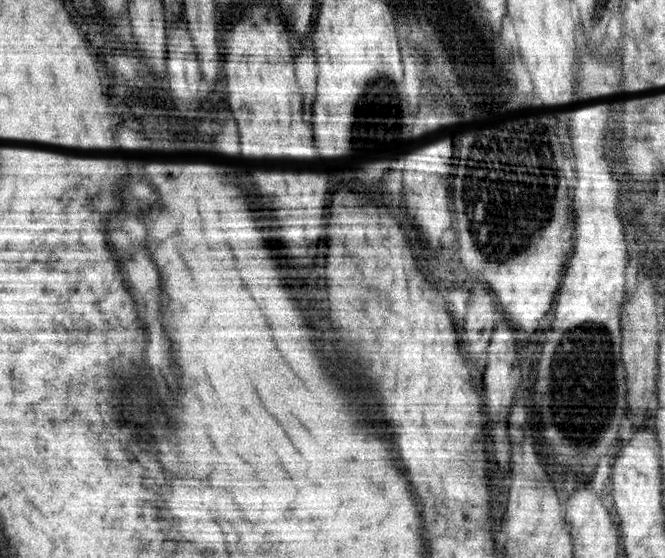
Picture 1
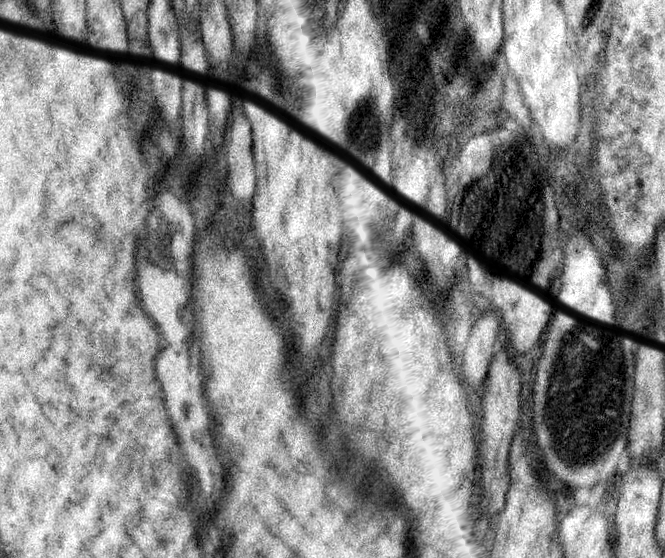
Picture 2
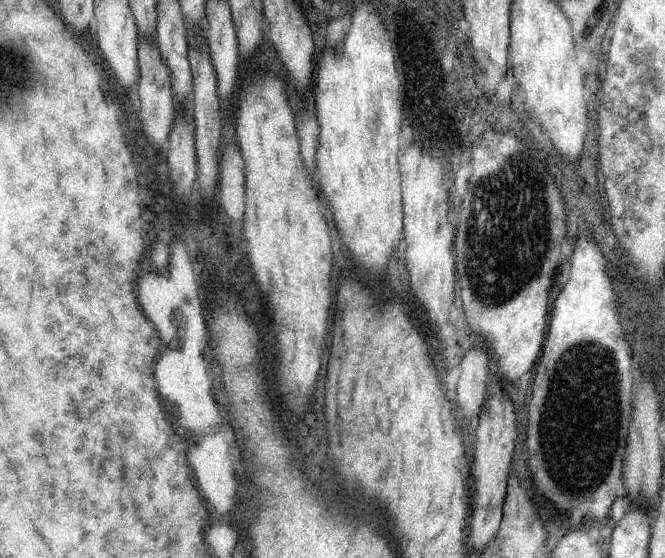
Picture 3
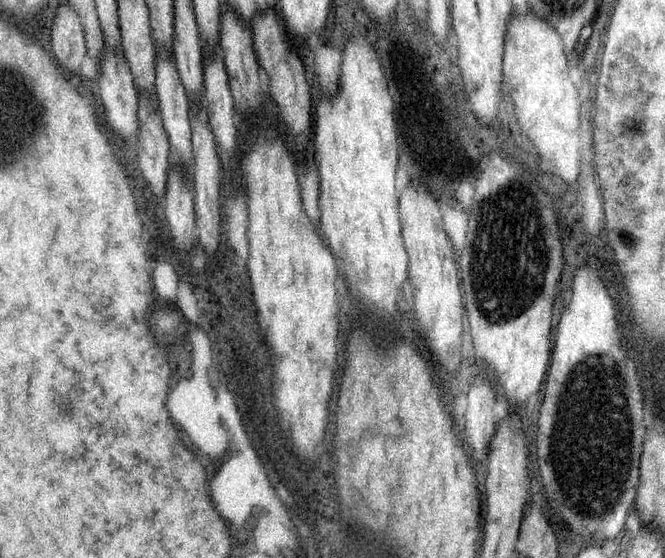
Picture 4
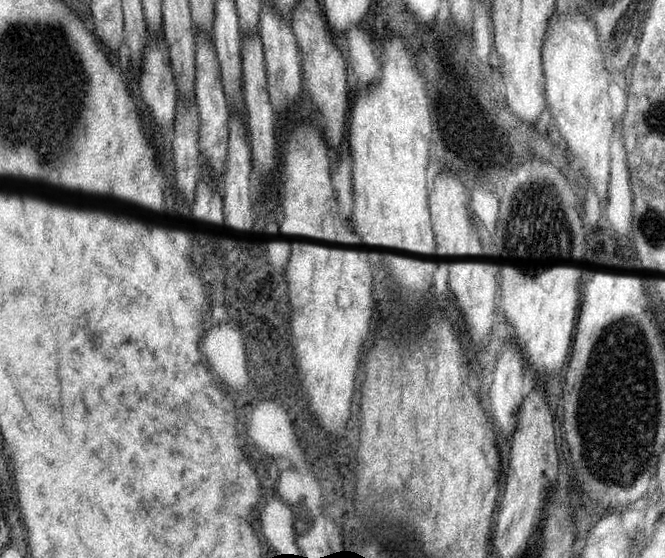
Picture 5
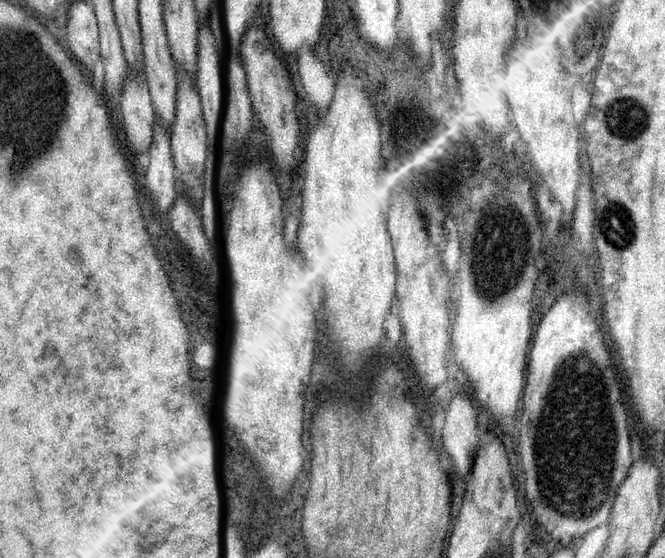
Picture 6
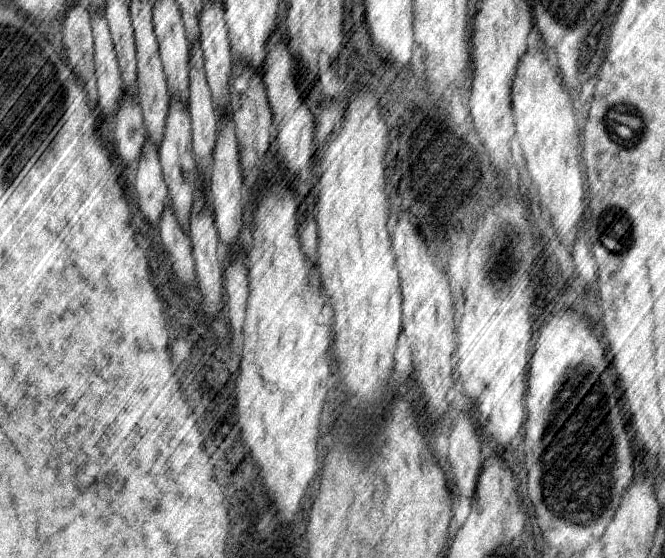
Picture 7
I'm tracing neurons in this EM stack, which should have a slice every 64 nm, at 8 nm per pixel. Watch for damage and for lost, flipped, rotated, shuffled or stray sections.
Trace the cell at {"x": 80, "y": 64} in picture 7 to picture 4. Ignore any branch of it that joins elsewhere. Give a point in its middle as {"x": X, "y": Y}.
{"x": 68, "y": 38}

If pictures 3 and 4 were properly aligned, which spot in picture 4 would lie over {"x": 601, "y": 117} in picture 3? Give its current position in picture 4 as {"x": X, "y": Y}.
{"x": 599, "y": 126}

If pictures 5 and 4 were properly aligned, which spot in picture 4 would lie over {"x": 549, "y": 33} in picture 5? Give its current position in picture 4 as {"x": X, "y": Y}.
{"x": 510, "y": 52}

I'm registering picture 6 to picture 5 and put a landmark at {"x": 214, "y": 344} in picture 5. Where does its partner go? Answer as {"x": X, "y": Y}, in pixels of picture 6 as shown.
{"x": 196, "y": 382}

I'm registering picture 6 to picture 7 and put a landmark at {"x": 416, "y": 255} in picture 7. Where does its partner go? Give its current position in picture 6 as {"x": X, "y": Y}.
{"x": 410, "y": 250}

